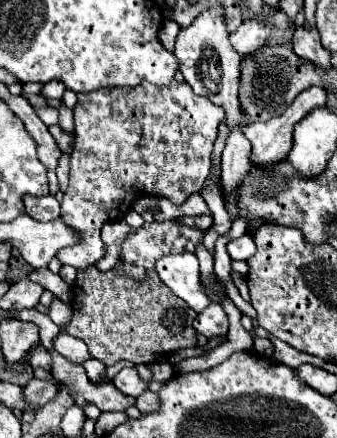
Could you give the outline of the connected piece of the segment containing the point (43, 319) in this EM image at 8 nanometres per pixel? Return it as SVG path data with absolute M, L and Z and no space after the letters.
M35 308L22 309L16 313L16 319L21 321L31 321L39 327L40 341L47 351L53 347L52 340L60 332L57 326L47 314L42 314Z

